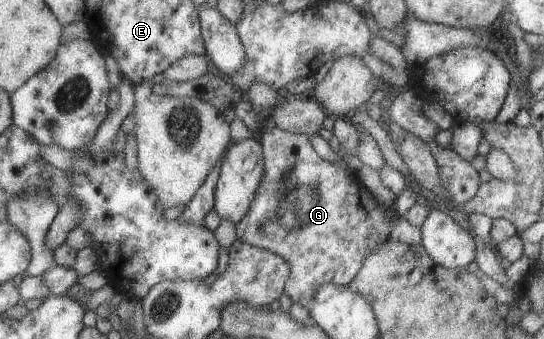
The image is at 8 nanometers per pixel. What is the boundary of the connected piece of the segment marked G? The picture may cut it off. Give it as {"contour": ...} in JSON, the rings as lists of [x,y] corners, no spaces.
{"contour":[[[275,127],[262,134],[261,145],[265,162],[264,172],[249,212],[236,224],[237,239],[286,259],[291,273],[286,280],[284,293],[291,298],[293,304],[310,310],[313,296],[320,285],[353,284],[353,278],[362,268],[365,258],[381,240],[388,237],[392,220],[402,217],[398,215],[394,206],[385,209],[375,201],[361,180],[352,172],[341,165],[324,160],[304,133],[289,133]]]}

